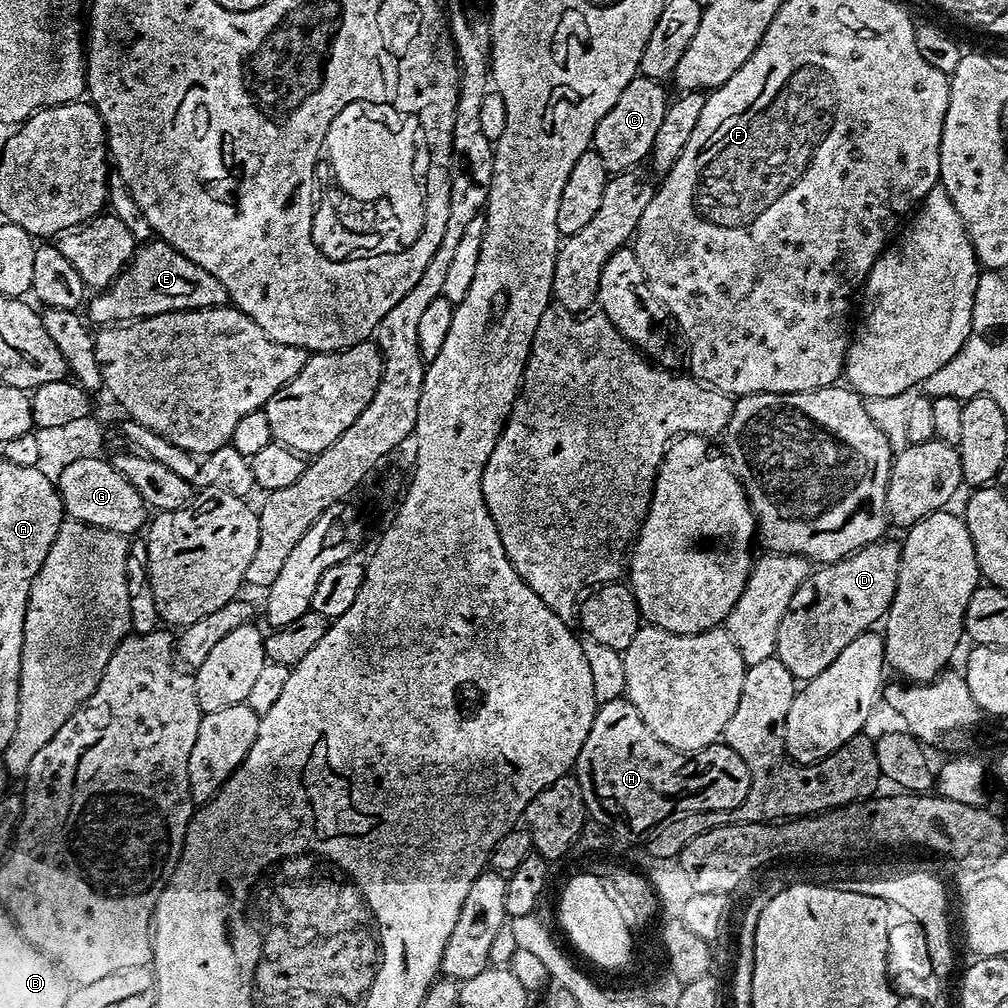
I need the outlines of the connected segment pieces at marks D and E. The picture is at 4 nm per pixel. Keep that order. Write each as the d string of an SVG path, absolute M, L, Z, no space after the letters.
M881 538L845 560L809 571L806 582L794 590L778 626L775 657L797 681L807 682L822 674L858 634L875 629L887 617L900 569L900 544L888 539Z
M159 238L141 243L128 261L127 268L107 288L97 291L93 296L96 297L92 301L87 301L86 316L96 326L145 320L147 316L167 312L222 308L229 303L228 292L222 282L210 274L210 270L202 270L202 266L190 262L190 258Z

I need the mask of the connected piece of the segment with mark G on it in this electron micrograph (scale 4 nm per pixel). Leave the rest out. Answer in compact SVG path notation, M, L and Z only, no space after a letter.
M84 457L70 463L70 466L62 470L58 487L64 511L73 520L129 538L135 537L139 533L136 531L140 527L141 531L149 523L150 509L144 503L142 494L138 494L138 490L134 490L128 479L107 459Z

